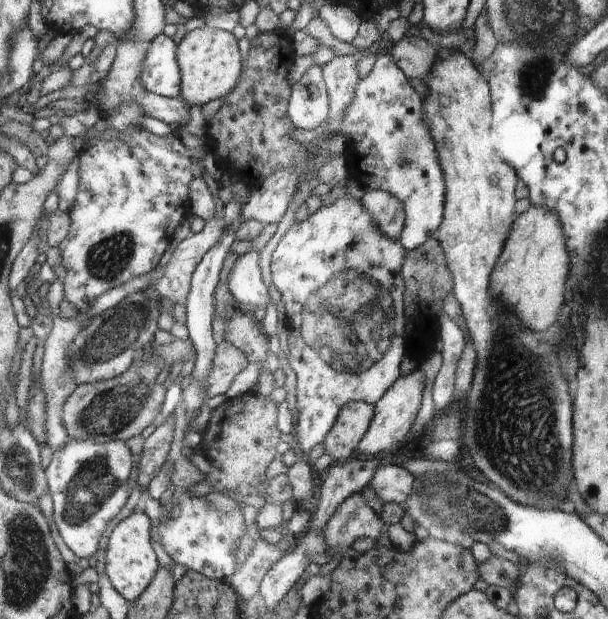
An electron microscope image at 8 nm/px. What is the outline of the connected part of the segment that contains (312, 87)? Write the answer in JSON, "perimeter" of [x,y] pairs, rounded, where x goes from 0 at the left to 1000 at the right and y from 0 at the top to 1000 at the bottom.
{"perimeter":[[[523,103],[512,108],[480,137],[475,187],[484,205],[521,208],[539,191],[539,147]]]}

